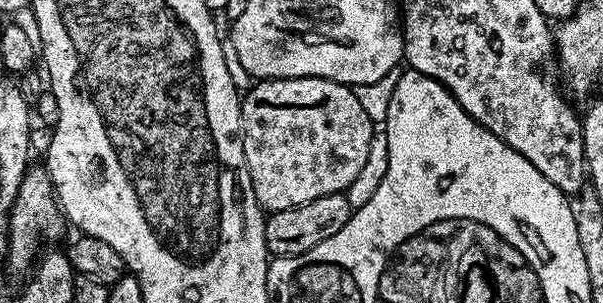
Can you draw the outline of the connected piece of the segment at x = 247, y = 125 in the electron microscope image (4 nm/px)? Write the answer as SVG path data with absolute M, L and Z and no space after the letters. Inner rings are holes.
M273 77L271 79L260 79L247 94L243 94L240 102L240 128L244 138L244 161L248 164L248 174L252 180L252 194L256 196L256 202L260 208L268 213L277 213L298 207L302 203L310 203L322 195L331 193L344 193L354 179L358 179L358 171L362 171L363 164L366 163L366 155L370 155L370 143L374 126L368 118L368 113L364 110L364 105L355 97L353 90L347 85L340 85L337 81L327 81L321 77ZM272 173L280 173L280 181L272 181Z

